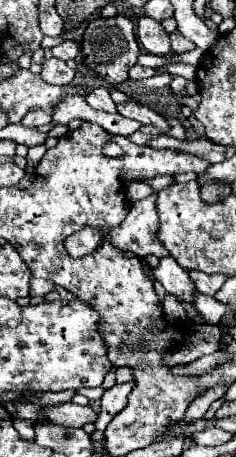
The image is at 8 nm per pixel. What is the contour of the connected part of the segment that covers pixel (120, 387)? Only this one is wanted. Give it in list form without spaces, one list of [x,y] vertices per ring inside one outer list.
[[[128,382],[128,384],[114,384],[110,390],[104,392],[104,396],[100,400],[102,410],[100,410],[100,416],[94,424],[96,430],[104,430],[110,424],[110,420],[126,408],[128,394],[132,392],[132,388],[134,388],[134,382]]]

